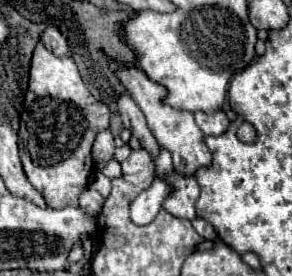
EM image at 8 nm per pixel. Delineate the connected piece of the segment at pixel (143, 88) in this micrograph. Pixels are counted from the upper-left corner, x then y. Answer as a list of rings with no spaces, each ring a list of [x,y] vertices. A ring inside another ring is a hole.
[[[111,62],[111,66],[117,70],[117,74],[119,74],[119,78],[121,78],[121,84],[127,88],[127,94],[129,94],[129,96],[137,102],[137,106],[143,110],[143,114],[145,114],[145,118],[147,118],[147,124],[149,124],[153,136],[157,138],[157,142],[159,142],[165,150],[169,150],[169,152],[173,154],[173,168],[175,168],[179,174],[183,174],[183,176],[193,176],[199,166],[205,166],[205,164],[211,162],[211,154],[209,154],[209,150],[207,150],[205,144],[203,144],[203,132],[201,132],[201,128],[195,124],[191,112],[187,112],[187,110],[175,110],[175,108],[163,104],[161,98],[163,98],[163,94],[165,94],[165,88],[159,86],[159,84],[151,84],[151,80],[149,80],[137,66],[133,66],[133,68],[129,68],[129,70],[121,68],[117,62]]]

